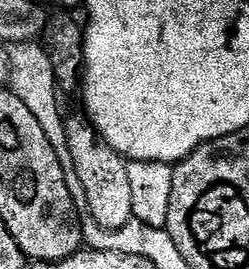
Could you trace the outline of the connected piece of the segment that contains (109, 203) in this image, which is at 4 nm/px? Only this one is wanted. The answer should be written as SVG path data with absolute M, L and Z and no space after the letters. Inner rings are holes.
M85 119L66 120L66 137L70 151L69 163L74 164L72 176L82 187L82 196L86 199L86 208L90 216L102 230L117 230L134 219L132 190L128 183L127 161L112 146L102 141L94 125ZM75 176L75 177L74 177Z

